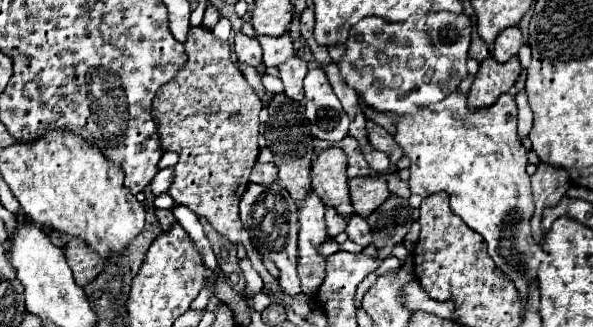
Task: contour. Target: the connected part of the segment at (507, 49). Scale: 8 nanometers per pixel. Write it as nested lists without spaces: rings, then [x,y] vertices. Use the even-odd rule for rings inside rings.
[[[508,27],[504,29],[496,41],[494,41],[494,59],[500,63],[506,63],[512,55],[518,53],[522,45],[522,33],[518,27]]]

